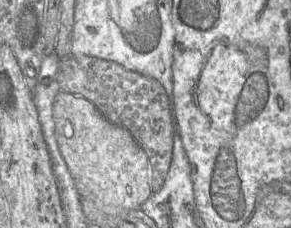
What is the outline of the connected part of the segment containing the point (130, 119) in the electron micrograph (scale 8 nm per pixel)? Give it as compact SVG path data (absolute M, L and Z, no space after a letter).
M70 55L59 61L56 80L62 91L83 96L92 102L100 113L113 124L126 128L144 149L150 163L150 188L152 193L161 189L169 171L173 151L173 122L171 102L163 86L155 79L128 70L118 63L87 55Z

